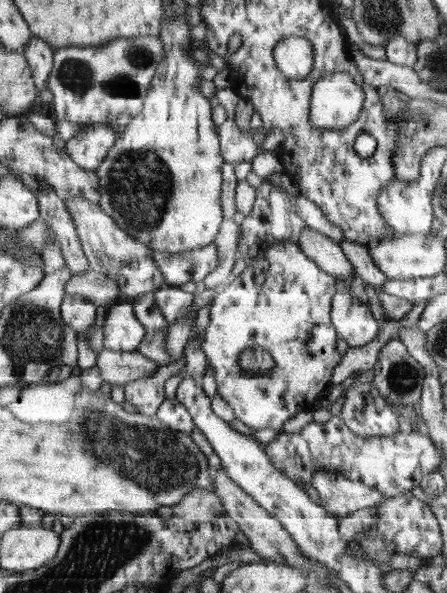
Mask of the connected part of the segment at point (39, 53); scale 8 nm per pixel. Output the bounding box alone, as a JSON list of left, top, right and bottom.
[23,36,55,92]

